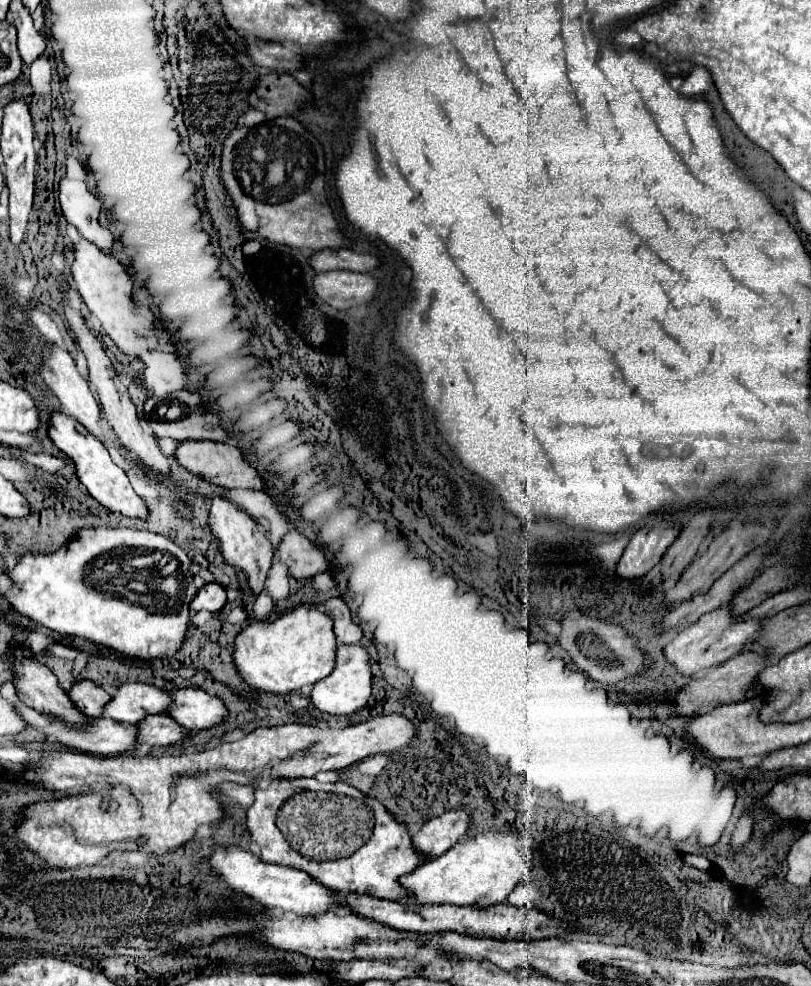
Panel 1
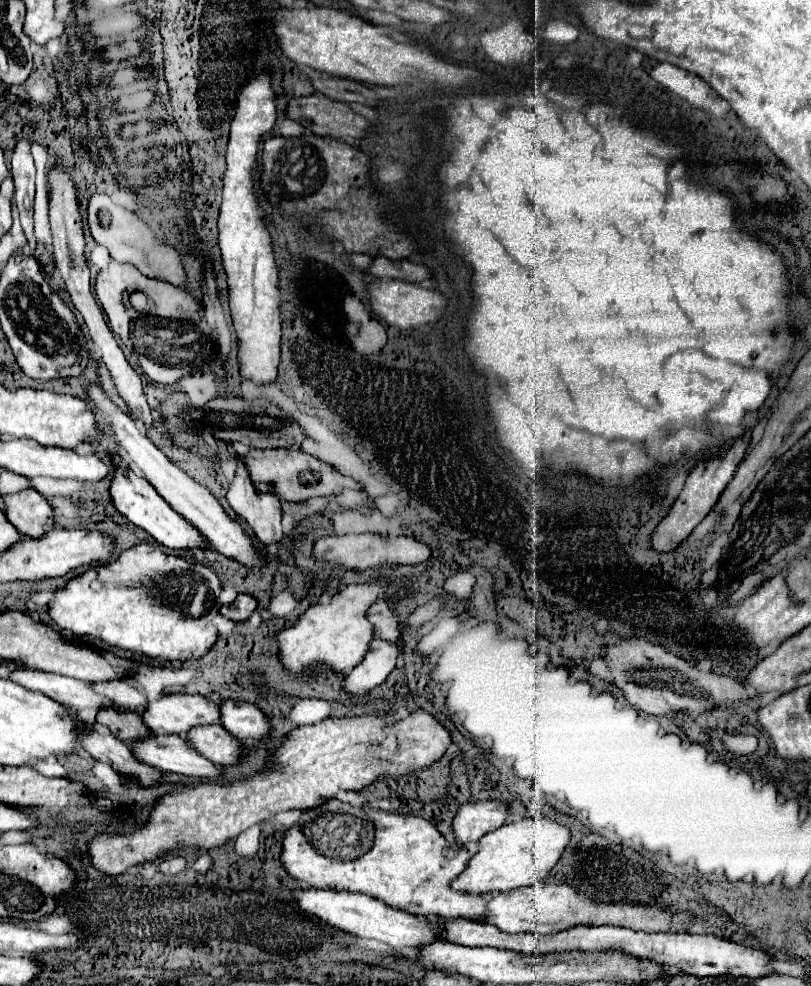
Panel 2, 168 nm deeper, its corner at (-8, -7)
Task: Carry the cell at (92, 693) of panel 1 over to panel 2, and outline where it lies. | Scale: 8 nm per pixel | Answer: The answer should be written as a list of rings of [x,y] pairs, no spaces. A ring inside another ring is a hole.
[[[101,710],[97,714],[97,722],[107,726],[115,738],[121,742],[137,742],[147,736],[151,736],[149,728],[145,728],[141,716],[133,712],[111,712],[111,710]]]

